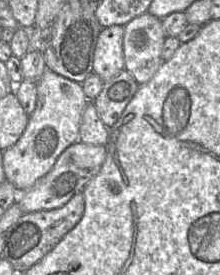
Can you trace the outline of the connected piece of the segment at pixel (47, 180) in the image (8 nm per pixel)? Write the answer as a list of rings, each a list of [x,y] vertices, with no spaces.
[[[75,142],[57,158],[51,170],[39,178],[32,187],[18,193],[17,202],[24,213],[50,210],[64,206],[75,194],[83,192],[85,186],[98,174],[105,158],[106,146]]]

